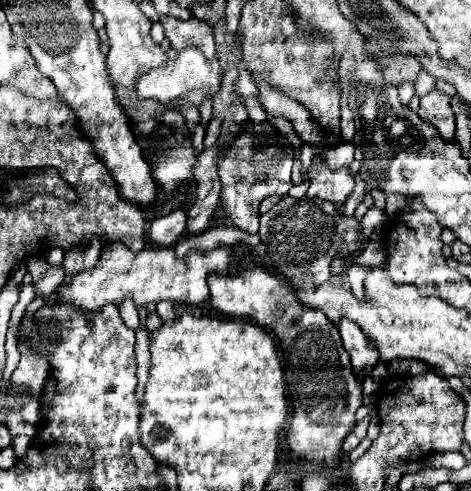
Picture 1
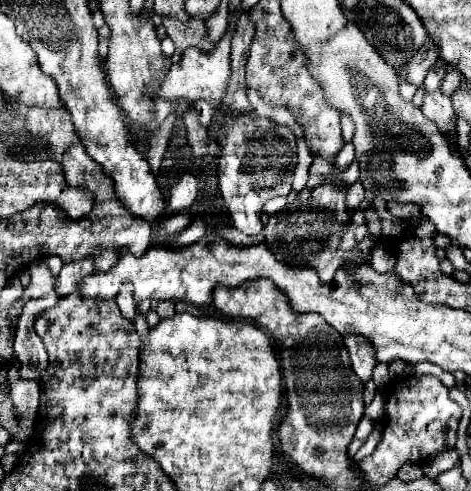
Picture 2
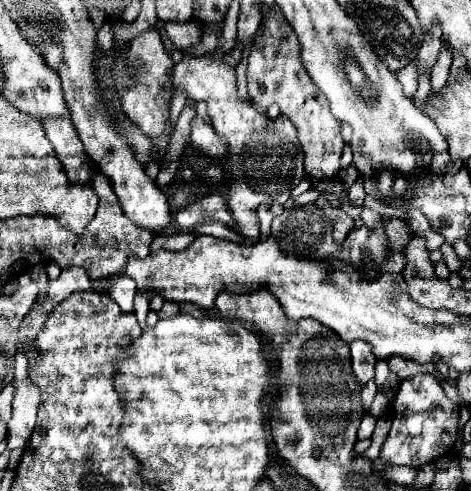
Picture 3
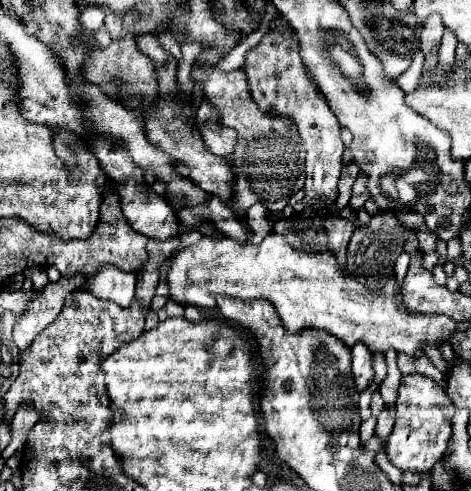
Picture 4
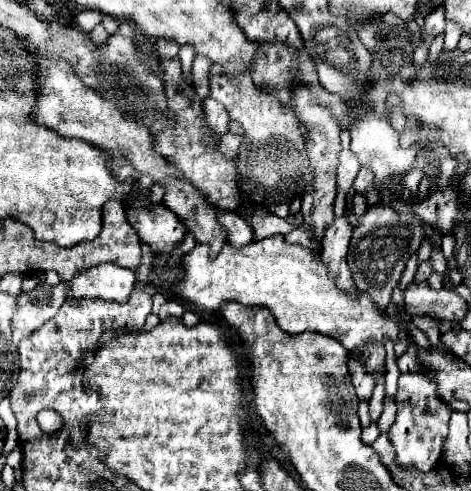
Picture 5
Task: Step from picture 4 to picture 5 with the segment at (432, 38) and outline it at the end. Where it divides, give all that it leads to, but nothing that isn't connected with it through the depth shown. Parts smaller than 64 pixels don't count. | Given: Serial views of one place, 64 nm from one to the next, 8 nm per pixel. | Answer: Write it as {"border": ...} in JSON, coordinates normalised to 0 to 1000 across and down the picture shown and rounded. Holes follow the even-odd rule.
{"border":[[[921,20],[913,24],[904,37],[900,37],[900,61],[896,61],[896,81],[904,81],[904,73],[930,73],[943,65],[943,53],[947,53],[947,41],[943,41],[943,29],[934,20]]]}

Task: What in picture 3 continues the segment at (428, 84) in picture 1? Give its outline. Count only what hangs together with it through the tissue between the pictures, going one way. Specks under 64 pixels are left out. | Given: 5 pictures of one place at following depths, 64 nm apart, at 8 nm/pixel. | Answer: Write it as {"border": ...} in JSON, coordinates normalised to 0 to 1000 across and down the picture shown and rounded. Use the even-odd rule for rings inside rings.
{"border":[[[938,102],[934,114],[930,114],[930,126],[921,130],[921,138],[913,147],[917,187],[930,187],[934,179],[943,179],[947,159],[951,159],[951,143],[955,143],[955,130],[960,130],[960,114],[951,114],[951,106]]]}

